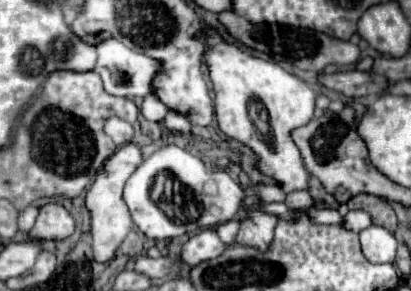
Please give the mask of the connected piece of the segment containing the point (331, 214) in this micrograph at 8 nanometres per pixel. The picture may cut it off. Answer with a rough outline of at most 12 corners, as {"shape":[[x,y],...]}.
{"shape":[[334,208],[314,210],[310,220],[318,224],[340,224],[342,216]]}

